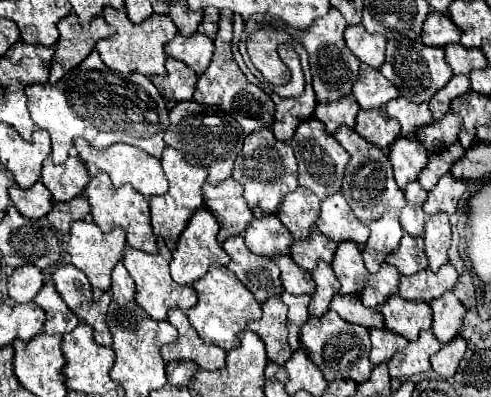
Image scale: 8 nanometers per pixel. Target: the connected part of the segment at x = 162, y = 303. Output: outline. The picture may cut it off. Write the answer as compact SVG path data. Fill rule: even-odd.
M156 240L158 244L158 254L146 254L134 248L126 248L124 250L124 266L130 272L130 276L134 278L136 284L136 302L154 318L154 320L164 320L170 308L180 308L180 310L188 310L198 302L196 290L192 286L180 286L170 278L168 272L168 264L172 258L172 252L166 248L164 240Z

